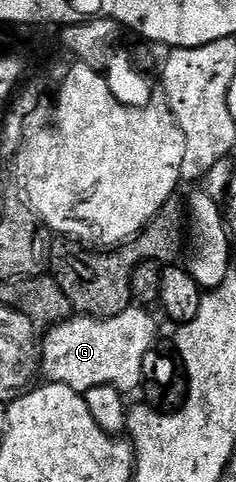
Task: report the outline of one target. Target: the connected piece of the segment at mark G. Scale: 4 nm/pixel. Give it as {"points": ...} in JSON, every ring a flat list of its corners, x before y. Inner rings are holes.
{"points":[[133,305,109,319,71,317,52,326,44,335,40,359,43,378,81,393,98,385,117,387,125,393,131,393,135,387,137,390,144,377,142,361,158,339,156,323,148,314,145,308]]}

